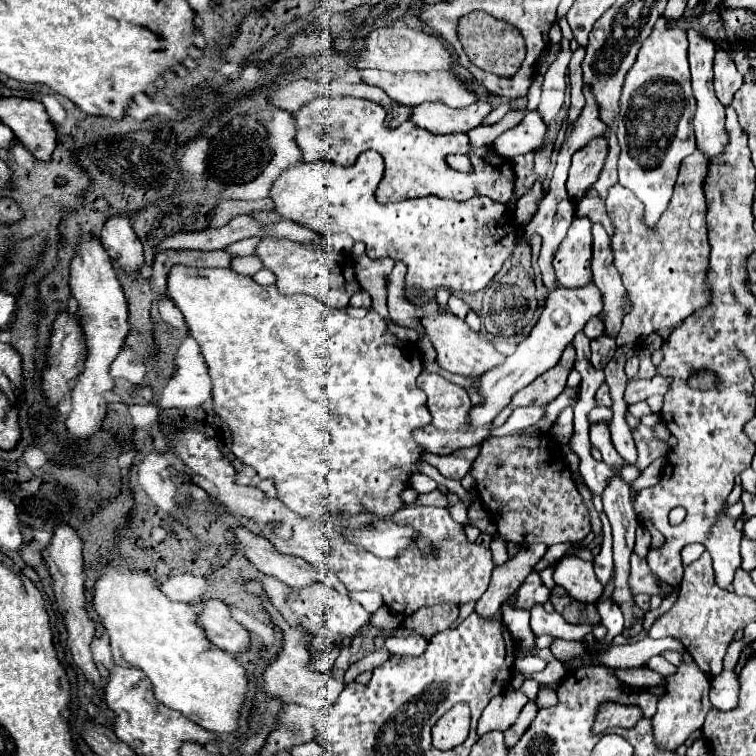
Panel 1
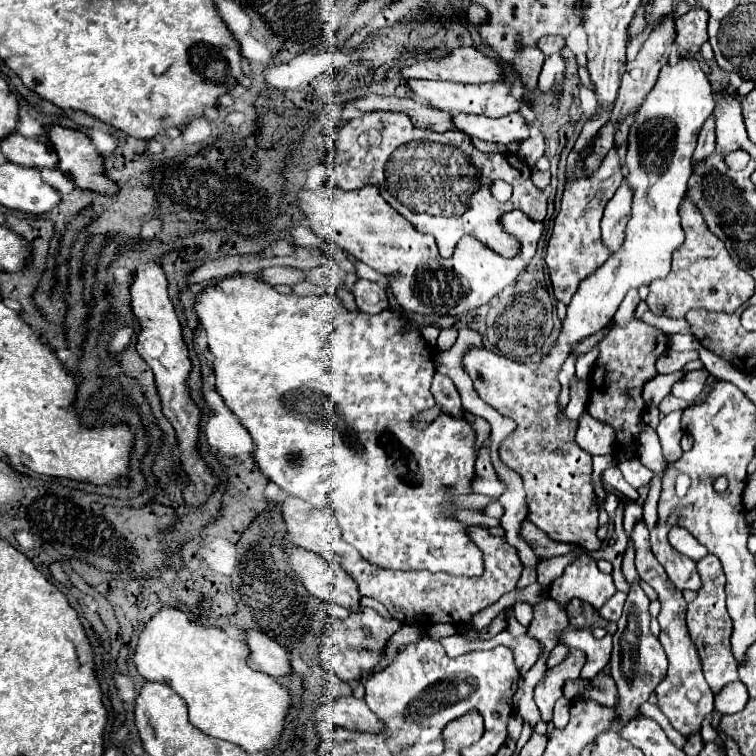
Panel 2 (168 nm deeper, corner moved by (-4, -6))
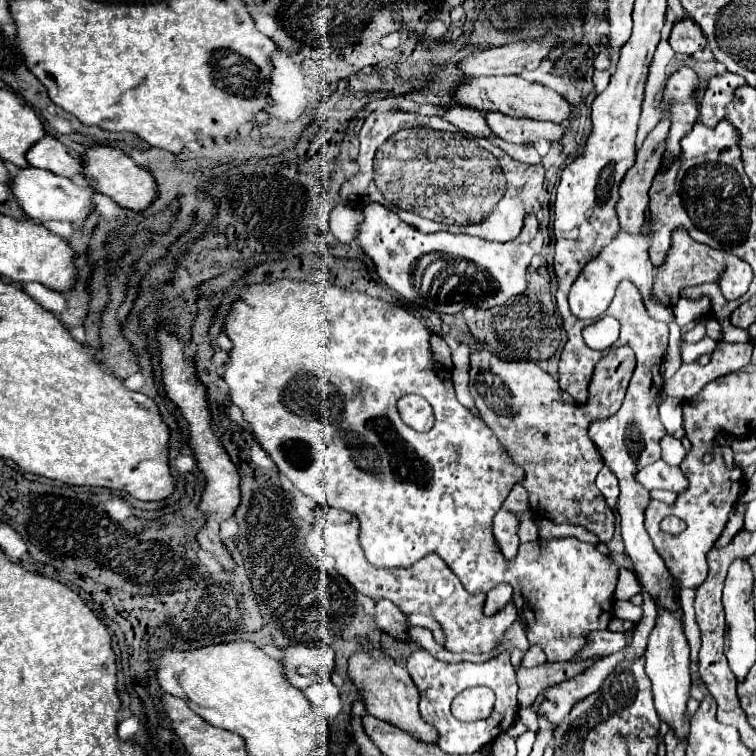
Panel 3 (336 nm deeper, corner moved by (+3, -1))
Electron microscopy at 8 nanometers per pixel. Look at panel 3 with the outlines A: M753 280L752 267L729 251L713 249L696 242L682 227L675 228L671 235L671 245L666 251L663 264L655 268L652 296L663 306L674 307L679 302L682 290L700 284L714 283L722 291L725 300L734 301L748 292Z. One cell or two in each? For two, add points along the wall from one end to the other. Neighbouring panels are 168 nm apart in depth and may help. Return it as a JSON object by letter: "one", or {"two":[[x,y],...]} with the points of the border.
{"A":"one"}

